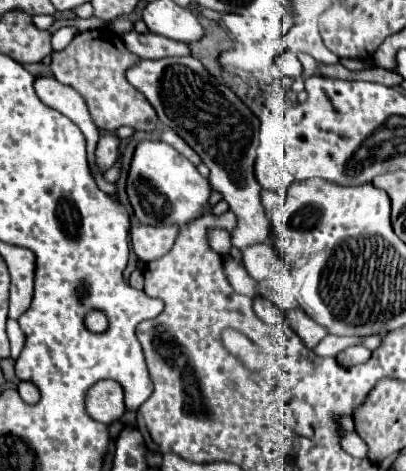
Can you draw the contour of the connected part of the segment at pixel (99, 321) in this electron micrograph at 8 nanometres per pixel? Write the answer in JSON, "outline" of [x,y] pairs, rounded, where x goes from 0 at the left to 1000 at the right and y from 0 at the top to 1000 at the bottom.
{"outline":[[[219,662],[209,688],[229,705],[254,705],[264,696],[264,675],[254,671],[254,662]]]}

